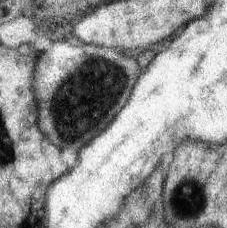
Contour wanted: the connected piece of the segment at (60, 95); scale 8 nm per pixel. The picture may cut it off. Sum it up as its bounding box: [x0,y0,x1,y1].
[32,40,142,153]

